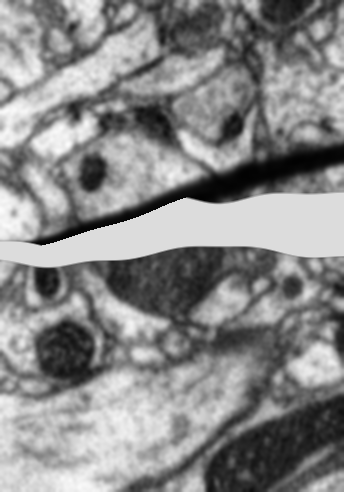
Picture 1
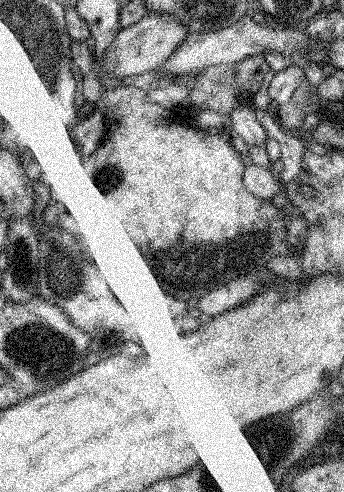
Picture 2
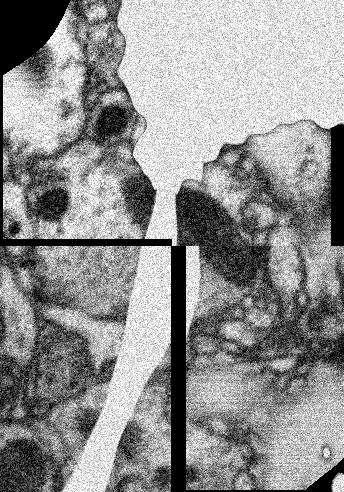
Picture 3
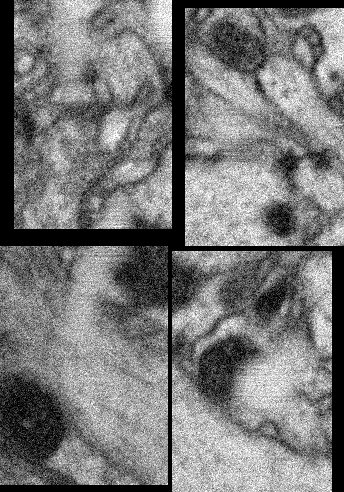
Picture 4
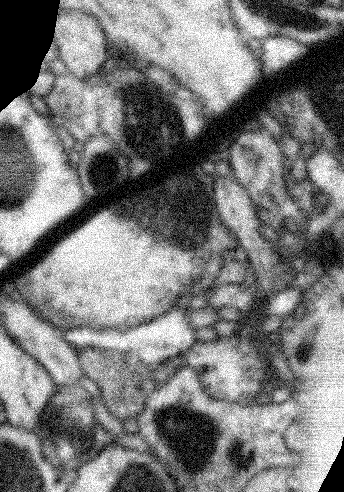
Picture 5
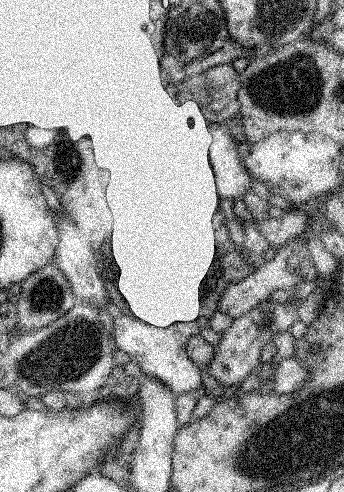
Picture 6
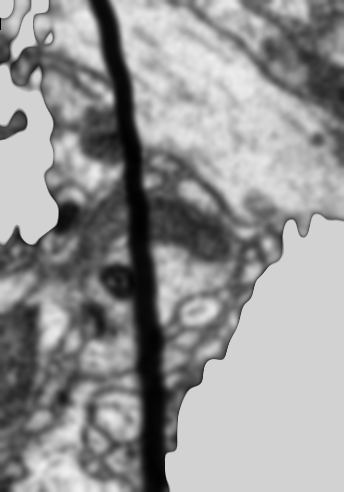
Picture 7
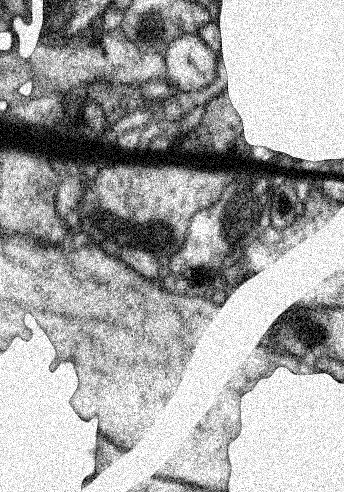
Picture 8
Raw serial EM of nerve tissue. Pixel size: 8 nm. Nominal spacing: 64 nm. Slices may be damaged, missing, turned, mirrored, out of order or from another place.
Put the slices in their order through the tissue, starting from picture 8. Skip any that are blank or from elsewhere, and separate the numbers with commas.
8, 7, 2, 4, 1, 3, 5, 6

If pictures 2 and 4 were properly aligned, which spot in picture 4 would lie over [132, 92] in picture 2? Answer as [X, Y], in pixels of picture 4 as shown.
[278, 132]

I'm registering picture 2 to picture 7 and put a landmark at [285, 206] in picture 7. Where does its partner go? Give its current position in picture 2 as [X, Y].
[320, 295]

